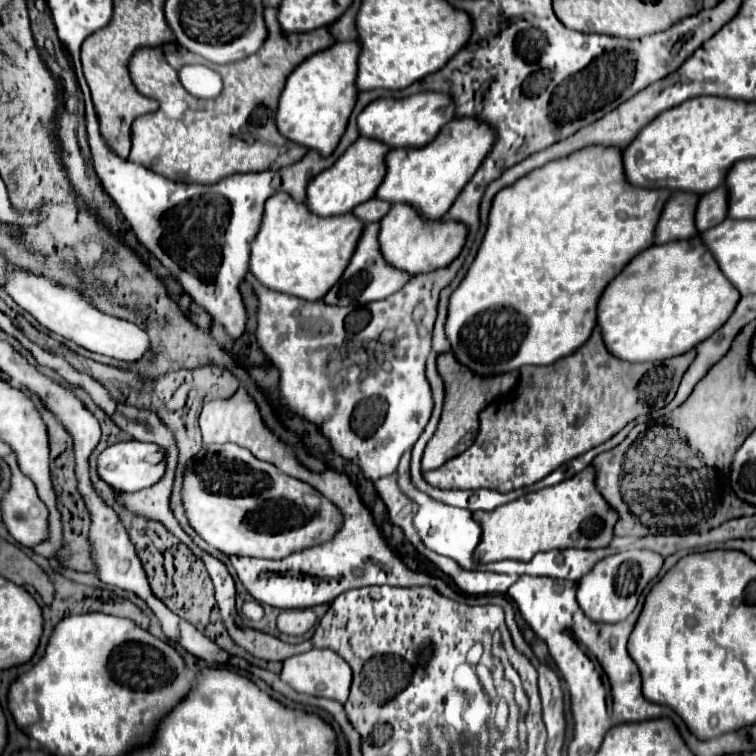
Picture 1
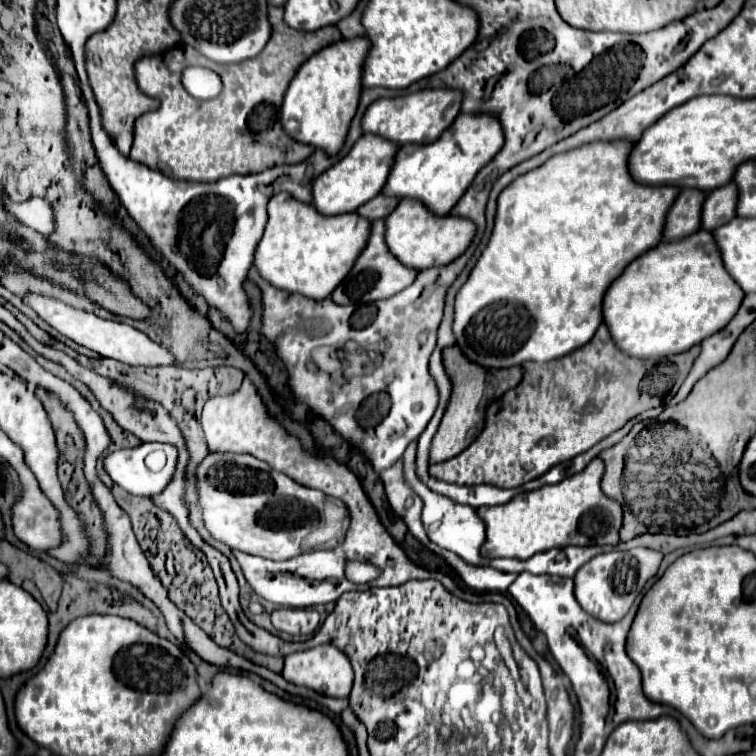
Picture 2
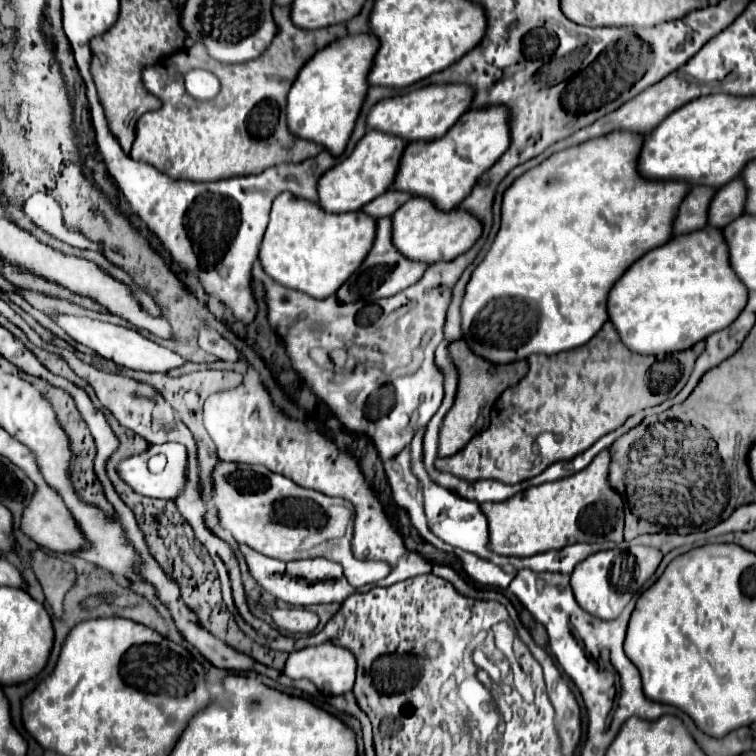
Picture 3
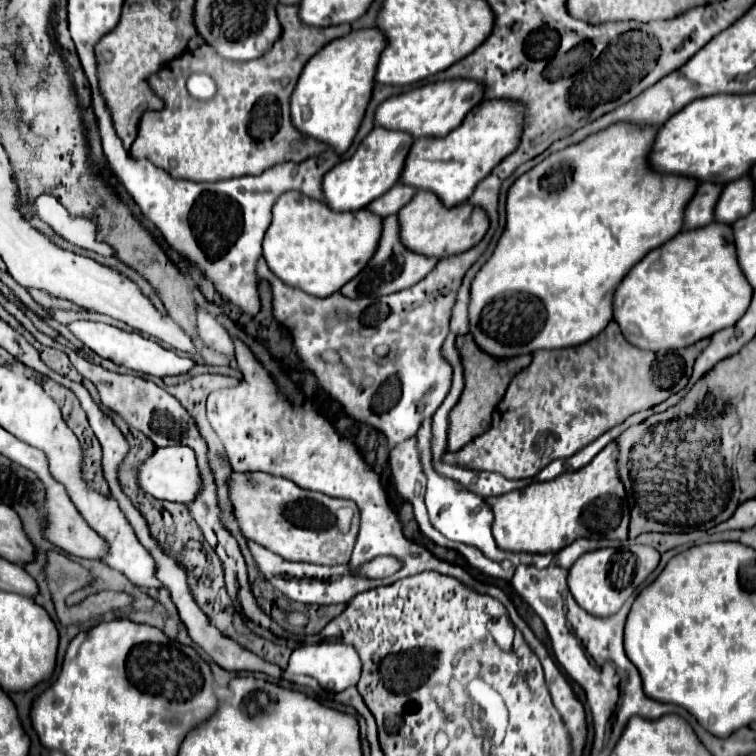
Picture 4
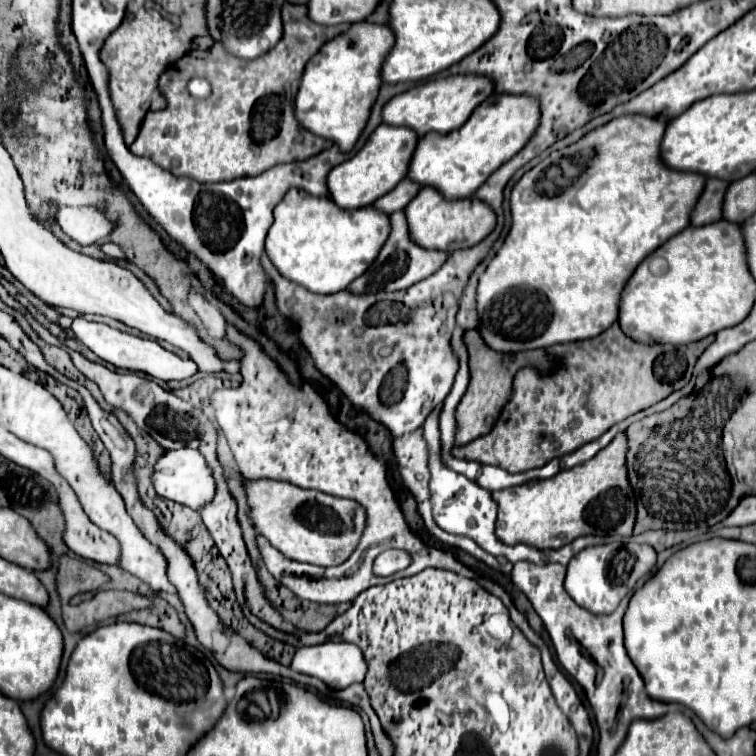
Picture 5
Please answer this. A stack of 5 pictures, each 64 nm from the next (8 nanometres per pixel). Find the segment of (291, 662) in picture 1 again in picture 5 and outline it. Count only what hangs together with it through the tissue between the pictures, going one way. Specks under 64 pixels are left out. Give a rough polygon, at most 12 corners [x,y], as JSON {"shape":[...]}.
{"shape":[[324,642],[296,652],[290,668],[334,690],[362,682],[360,648]]}

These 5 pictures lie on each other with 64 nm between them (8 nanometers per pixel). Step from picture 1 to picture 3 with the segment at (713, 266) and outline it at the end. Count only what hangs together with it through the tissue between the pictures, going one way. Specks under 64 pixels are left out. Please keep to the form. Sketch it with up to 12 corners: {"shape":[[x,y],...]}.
{"shape":[[720,228],[674,236],[614,284],[632,352],[670,354],[732,324],[748,290]]}

